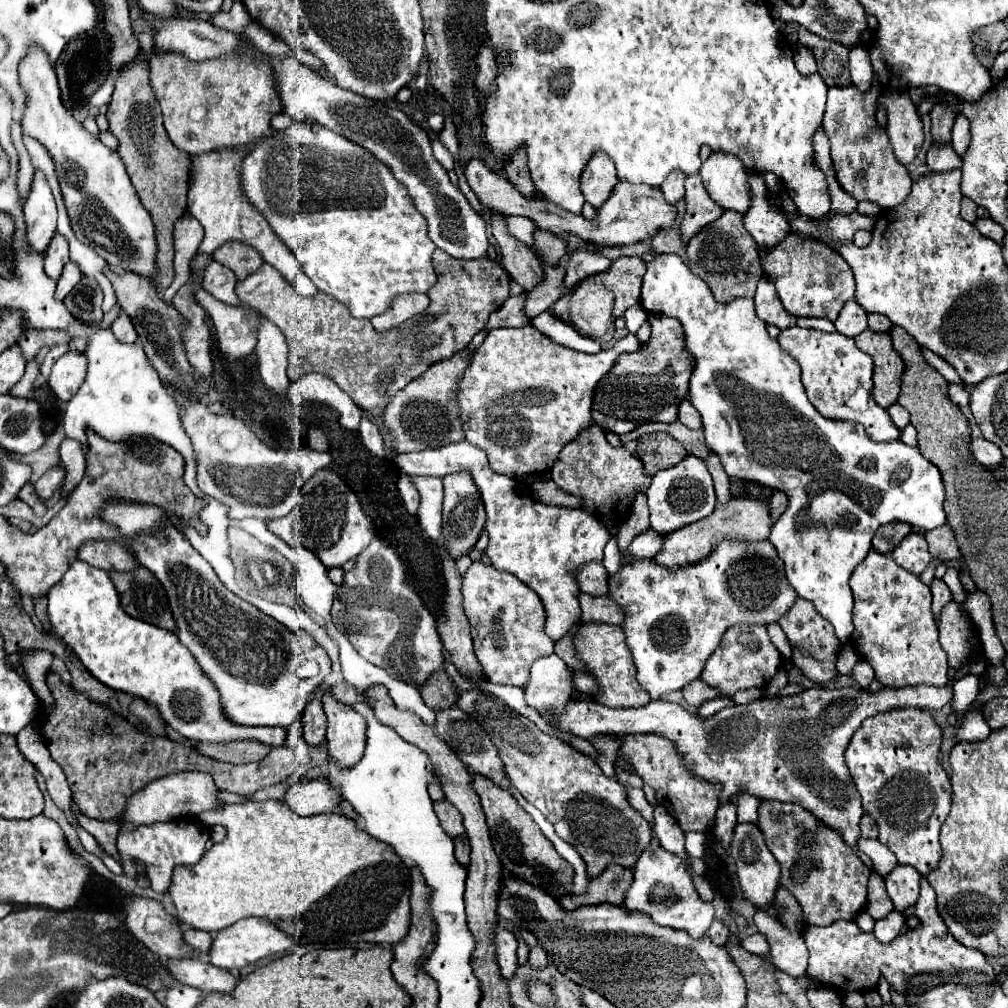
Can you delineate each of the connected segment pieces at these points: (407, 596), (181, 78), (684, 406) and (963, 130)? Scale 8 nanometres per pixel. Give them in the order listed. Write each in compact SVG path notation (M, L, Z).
M374 538L370 542L370 546L364 548L356 556L354 568L344 574L344 582L334 594L332 622L342 634L348 636L350 644L356 648L356 652L362 658L366 658L368 662L372 662L372 664L376 664L384 670L388 670L398 680L406 678L406 682L420 684L420 682L424 682L424 678L428 678L428 674L442 668L442 662L444 662L442 640L438 636L436 622L434 622L432 614L424 608L416 590L412 586L408 586L406 570L402 566L400 558L392 550L392 546L382 538Z
M136 18L132 20L132 28L148 56L150 86L164 114L164 128L178 150L198 156L220 148L244 146L268 134L270 118L282 110L264 66L252 66L252 62L244 62L244 58L218 58L196 64L184 60L180 54L156 54L152 52L150 22Z
M682 400L682 402L680 402L678 420L680 420L684 426L692 428L692 430L700 428L700 414L696 414L696 408L692 408L692 404L690 404L688 400Z
M956 120L952 128L952 148L962 156L970 144L970 130L968 130L968 120Z

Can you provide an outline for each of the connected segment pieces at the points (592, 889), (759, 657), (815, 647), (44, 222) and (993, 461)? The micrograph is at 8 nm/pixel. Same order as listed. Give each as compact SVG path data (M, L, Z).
M610 866L600 874L600 878L590 880L588 888L582 894L574 894L572 900L578 906L584 904L614 904L622 906L624 890L632 884L632 870L624 870L622 866Z
M734 624L724 632L722 642L712 658L708 658L702 680L710 686L716 686L722 694L736 694L738 690L766 686L780 664L782 656L778 648L770 642L764 624Z
M798 598L794 602L794 606L788 610L788 614L784 614L778 620L778 624L782 626L784 634L788 636L790 644L792 644L792 664L796 668L800 668L812 682L816 682L816 684L830 682L838 674L836 672L836 656L840 650L840 640L836 638L832 624L826 618L822 618L812 604Z
M36 172L32 196L24 204L26 242L30 252L46 252L56 230L56 204L42 172Z
M970 438L970 452L986 468L996 468L1004 460L1000 448L984 438Z

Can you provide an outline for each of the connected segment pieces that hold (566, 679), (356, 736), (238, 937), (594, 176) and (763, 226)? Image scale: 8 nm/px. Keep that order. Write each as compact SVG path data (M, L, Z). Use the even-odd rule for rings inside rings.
M544 656L530 666L530 680L524 686L524 698L528 706L544 712L546 708L558 708L572 698L572 680L564 662L556 656Z
M328 690L322 694L322 704L328 716L328 756L338 768L352 768L360 762L366 746L364 718L350 706L340 704Z
M244 918L220 932L216 932L216 936L212 934L212 946L208 950L208 960L210 964L224 968L224 970L232 970L232 968L242 968L250 962L256 962L260 958L272 956L272 954L288 954L292 948L294 940L288 938L286 934L280 934L280 930L276 930L276 926L268 926L268 922L256 920L256 918Z
M602 150L594 152L582 170L582 194L586 202L600 208L610 198L612 186L618 182L614 162Z
M752 174L748 184L752 190L752 198L750 208L744 214L744 228L760 246L770 248L778 244L784 238L784 234L790 232L788 222L784 214L768 202L768 188L764 186L762 174Z

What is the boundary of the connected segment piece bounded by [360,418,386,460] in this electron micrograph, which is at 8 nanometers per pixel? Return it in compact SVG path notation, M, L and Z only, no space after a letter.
M362 418L362 422L360 422L360 436L362 436L362 442L364 442L364 446L372 452L372 454L376 454L378 458L386 458L386 446L384 446L384 442L382 442L382 436L380 436L380 432L378 432L378 428L368 420L368 418Z

